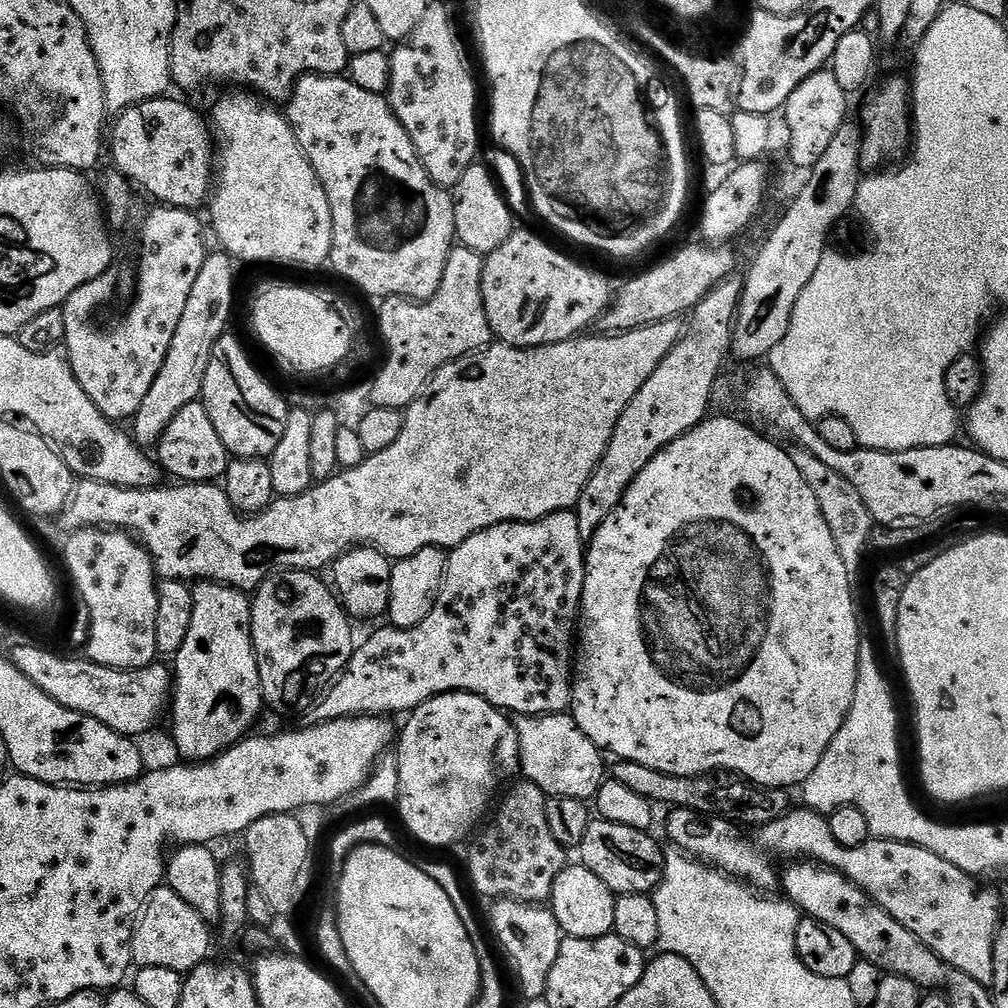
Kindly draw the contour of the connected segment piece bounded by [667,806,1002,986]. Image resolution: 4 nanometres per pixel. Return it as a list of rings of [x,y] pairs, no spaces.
[[[803,806],[793,807],[782,818],[778,818],[774,822],[764,824],[762,827],[755,829],[751,834],[741,830],[733,821],[724,820],[720,816],[701,816],[699,812],[691,812],[685,808],[674,808],[667,813],[668,815],[668,836],[673,840],[675,847],[679,851],[713,867],[720,869],[725,876],[731,876],[756,890],[768,890],[764,888],[777,887],[778,884],[778,868],[776,872],[776,860],[780,860],[783,856],[792,856],[788,858],[811,858],[813,861],[819,862],[826,868],[832,868],[836,872],[841,872],[846,879],[854,882],[865,894],[874,902],[878,902],[878,906],[882,906],[882,910],[886,910],[886,914],[890,914],[890,918],[894,918],[894,922],[902,922],[902,926],[906,926],[906,930],[910,930],[910,934],[914,934],[916,940],[921,940],[938,959],[950,965],[951,968],[956,968],[962,974],[966,974],[970,978],[974,978],[974,982],[985,986],[991,985],[994,978],[994,942],[996,941],[996,929],[999,928],[1002,919],[1000,913],[1000,896],[992,888],[983,888],[978,882],[977,877],[967,876],[962,870],[958,870],[958,866],[950,866],[950,862],[946,862],[946,858],[938,858],[938,854],[930,854],[930,850],[926,850],[922,846],[914,846],[906,842],[898,842],[897,840],[881,840],[879,838],[869,838],[862,846],[854,846],[847,848],[840,845],[835,839],[834,834],[830,834],[830,826],[828,825],[828,816],[813,812],[811,808]]]

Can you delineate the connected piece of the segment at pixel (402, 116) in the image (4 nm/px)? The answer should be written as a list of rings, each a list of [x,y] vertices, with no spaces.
[[[429,3],[416,29],[407,40],[393,48],[396,49],[390,52],[390,86],[386,93],[388,104],[398,122],[402,122],[410,134],[432,181],[445,190],[455,189],[462,174],[466,174],[470,165],[477,163],[476,151],[480,148],[480,132],[476,129],[476,80],[472,77],[464,44],[456,33],[456,24],[442,5]]]

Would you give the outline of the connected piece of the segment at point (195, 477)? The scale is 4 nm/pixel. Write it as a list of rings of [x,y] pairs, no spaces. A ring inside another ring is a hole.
[[[202,402],[182,406],[178,414],[174,414],[174,422],[166,426],[164,437],[158,445],[158,464],[165,473],[168,472],[180,482],[202,484],[216,482],[228,469],[229,455],[226,446],[222,446],[222,438],[218,438],[218,430],[214,430],[214,422],[210,422],[210,414]]]

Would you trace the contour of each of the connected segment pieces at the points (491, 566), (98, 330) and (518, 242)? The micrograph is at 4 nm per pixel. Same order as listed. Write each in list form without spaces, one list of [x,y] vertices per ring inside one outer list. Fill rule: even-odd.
[[[569,510],[567,512],[555,512],[549,516],[544,516],[541,520],[525,520],[523,522],[505,522],[502,524],[495,524],[482,530],[481,532],[474,533],[470,538],[466,538],[464,542],[458,545],[457,548],[451,549],[448,552],[448,565],[446,566],[446,574],[444,581],[440,587],[440,591],[436,594],[436,605],[430,614],[426,614],[426,618],[422,618],[422,622],[413,628],[393,628],[385,626],[380,628],[364,645],[357,647],[352,653],[350,662],[345,666],[344,671],[332,681],[330,687],[327,689],[326,694],[319,697],[318,703],[311,709],[311,719],[316,722],[323,722],[326,720],[345,720],[348,716],[382,716],[387,717],[388,712],[404,712],[403,714],[410,714],[420,704],[426,703],[430,698],[440,696],[444,692],[473,692],[475,696],[482,696],[484,699],[492,703],[495,708],[503,710],[505,713],[513,714],[517,717],[522,716],[547,716],[549,714],[564,714],[569,711],[572,703],[572,678],[574,675],[574,637],[578,632],[578,613],[580,610],[580,595],[584,589],[584,558],[586,555],[586,537],[578,530],[578,518],[575,511]]]
[[[156,206],[141,222],[132,249],[101,276],[74,290],[72,297],[62,305],[66,318],[64,344],[72,373],[108,420],[124,422],[124,419],[135,417],[138,406],[142,406],[142,398],[150,394],[150,386],[154,386],[154,378],[158,378],[158,370],[162,370],[162,362],[166,362],[170,342],[174,342],[174,330],[178,330],[182,310],[186,310],[186,302],[206,259],[204,228],[196,215],[195,211],[186,208]]]
[[[513,231],[510,238],[506,238],[506,242],[502,242],[502,246],[498,246],[498,250],[487,253],[484,262],[484,273],[482,274],[482,302],[486,310],[486,318],[492,327],[492,335],[499,343],[509,344],[512,348],[541,348],[543,344],[557,344],[563,340],[571,340],[583,333],[585,330],[599,321],[602,313],[608,309],[608,305],[614,299],[614,288],[608,285],[608,280],[600,272],[591,272],[588,268],[583,268],[576,260],[571,260],[568,256],[563,256],[556,248],[551,248],[546,241],[540,236],[535,236],[532,232]]]

